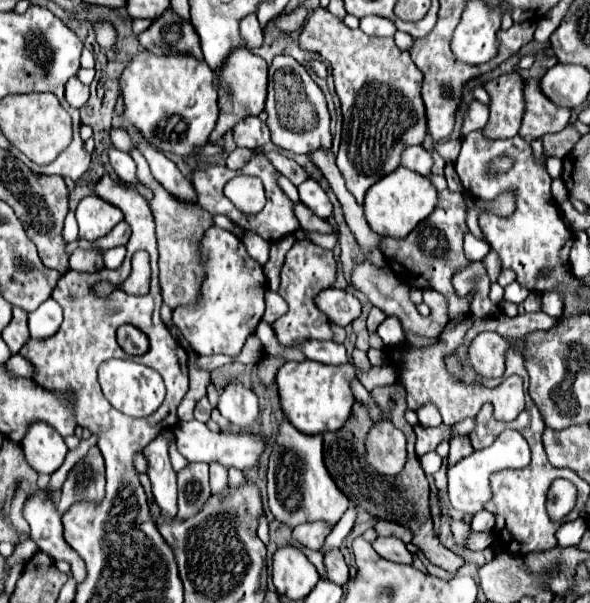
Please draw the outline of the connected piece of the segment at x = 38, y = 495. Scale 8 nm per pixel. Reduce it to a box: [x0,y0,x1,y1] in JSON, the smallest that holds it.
[23,488,85,584]

